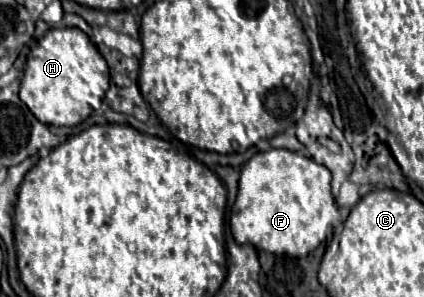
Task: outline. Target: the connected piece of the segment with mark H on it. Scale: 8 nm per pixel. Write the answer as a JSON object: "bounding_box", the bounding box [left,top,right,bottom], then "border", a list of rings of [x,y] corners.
{"bounding_box":[19,29,110,127],"border":[[[49,29],[31,49],[21,79],[19,97],[41,123],[73,127],[85,121],[91,111],[101,107],[110,79],[109,67],[103,55],[81,29]]]}

